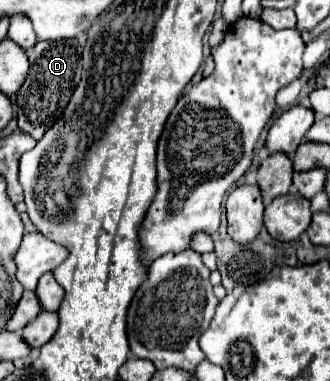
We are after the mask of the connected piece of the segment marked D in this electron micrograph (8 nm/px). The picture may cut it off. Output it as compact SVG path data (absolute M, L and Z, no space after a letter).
M76 38L70 40L50 40L50 42L36 42L34 48L28 52L30 72L18 90L18 126L26 134L40 140L44 132L58 120L64 106L68 104L74 88L78 86L82 74L82 46Z

